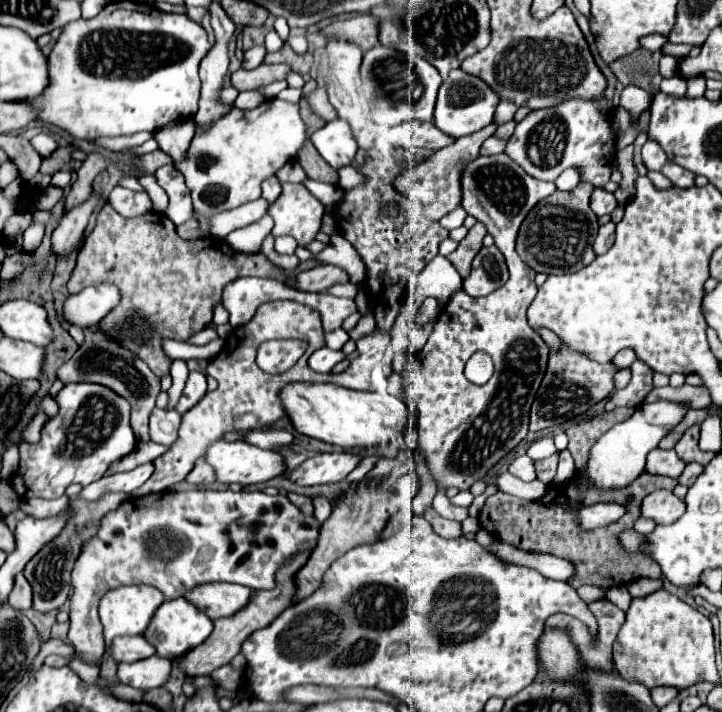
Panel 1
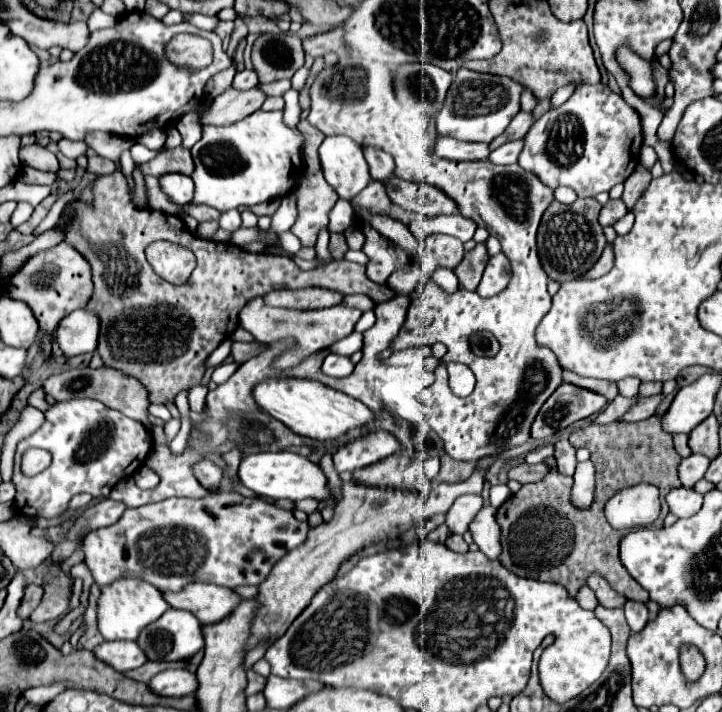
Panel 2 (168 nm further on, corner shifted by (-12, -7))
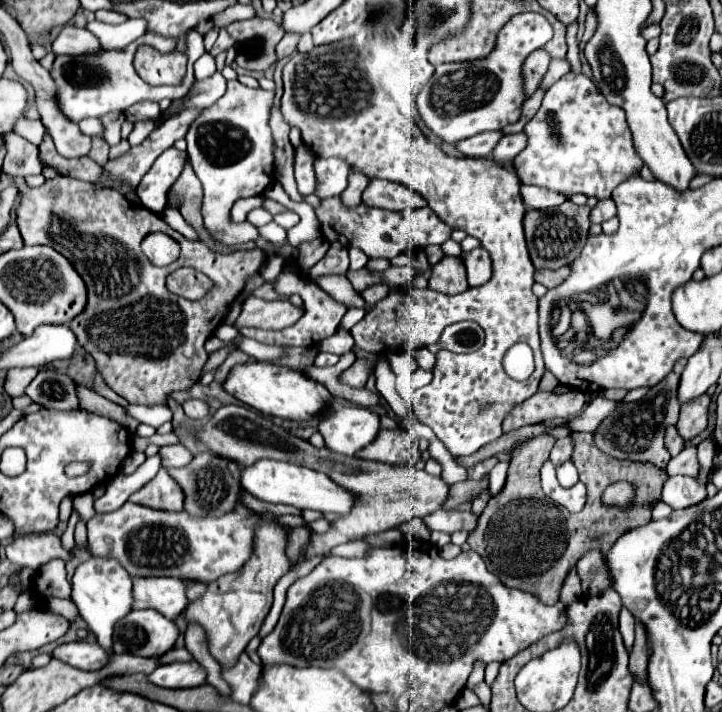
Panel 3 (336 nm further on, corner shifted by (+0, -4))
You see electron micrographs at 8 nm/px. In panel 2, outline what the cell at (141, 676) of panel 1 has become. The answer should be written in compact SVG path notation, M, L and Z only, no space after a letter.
M164 670L148 684L160 696L188 696L198 688L196 674L188 670Z

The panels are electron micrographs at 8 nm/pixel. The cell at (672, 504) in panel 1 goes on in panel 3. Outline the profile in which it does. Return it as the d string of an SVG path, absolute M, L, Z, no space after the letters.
M670 477L662 489L662 501L672 509L684 509L700 503L706 497L706 487L698 485L692 477Z

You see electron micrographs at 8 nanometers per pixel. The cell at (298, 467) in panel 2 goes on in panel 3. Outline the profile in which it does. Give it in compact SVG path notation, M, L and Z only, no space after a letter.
M260 459L250 467L242 467L240 473L242 487L252 493L254 497L268 501L268 503L286 503L294 505L296 509L314 509L320 513L330 515L342 515L348 513L354 505L354 495L336 485L332 479L328 479L324 473L288 463L288 461L274 461L274 459Z

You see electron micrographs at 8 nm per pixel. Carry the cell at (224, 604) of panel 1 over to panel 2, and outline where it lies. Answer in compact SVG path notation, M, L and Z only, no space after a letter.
M186 584L178 592L162 592L164 600L170 608L192 612L202 624L214 624L228 616L236 604L240 604L240 596L230 588L220 588L214 584Z

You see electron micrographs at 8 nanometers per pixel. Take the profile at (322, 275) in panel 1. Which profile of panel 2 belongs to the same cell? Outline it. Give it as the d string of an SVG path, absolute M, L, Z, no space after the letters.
M304 288L304 290L282 290L282 292L268 292L264 296L268 306L278 308L292 308L292 310L318 310L336 306L342 302L342 296L332 290L324 288Z

